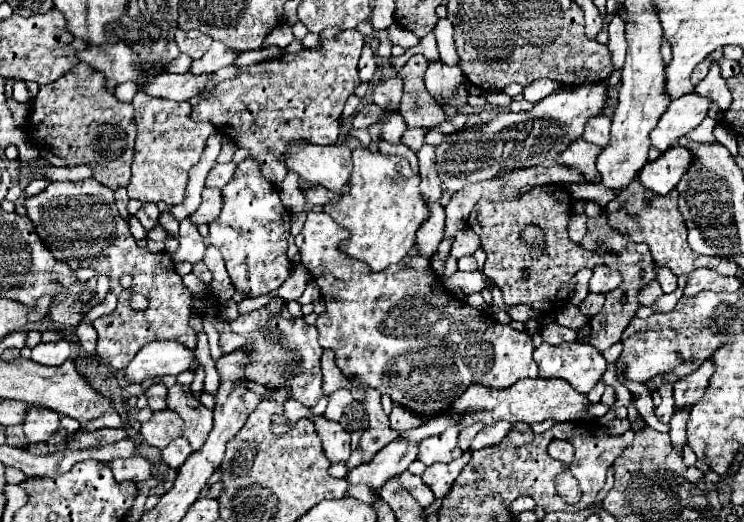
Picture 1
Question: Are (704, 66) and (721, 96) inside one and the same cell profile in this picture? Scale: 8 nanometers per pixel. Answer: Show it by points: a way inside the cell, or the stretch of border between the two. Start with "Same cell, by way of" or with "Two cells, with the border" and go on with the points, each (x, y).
Two cells, with the border (695, 85), (698, 85), (700, 82), (702, 82), (702, 80), (704, 80), (704, 78), (706, 78), (708, 72), (710, 71), (713, 61)

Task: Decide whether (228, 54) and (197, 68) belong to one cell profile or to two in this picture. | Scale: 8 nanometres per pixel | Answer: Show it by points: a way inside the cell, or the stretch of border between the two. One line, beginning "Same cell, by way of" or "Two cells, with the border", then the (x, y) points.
Same cell, by way of (213, 65)

